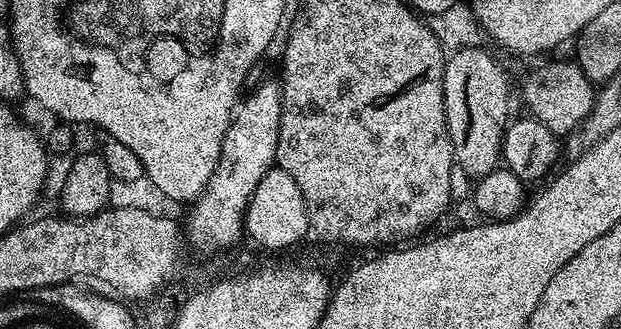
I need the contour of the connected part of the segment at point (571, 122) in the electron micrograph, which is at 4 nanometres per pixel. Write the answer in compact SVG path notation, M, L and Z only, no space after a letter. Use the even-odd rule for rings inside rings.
M569 61L541 65L534 73L527 74L521 85L521 97L529 108L526 109L528 116L534 117L558 135L568 135L581 121L587 119L595 96L594 82L586 77L580 65Z

